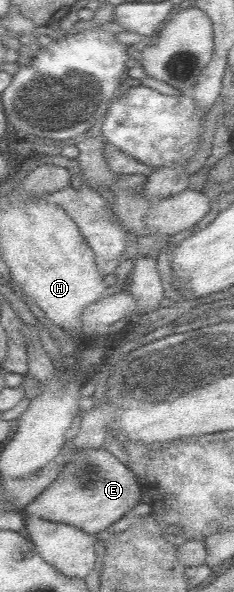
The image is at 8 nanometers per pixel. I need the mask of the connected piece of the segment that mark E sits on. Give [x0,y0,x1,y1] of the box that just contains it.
[25,447,143,534]

